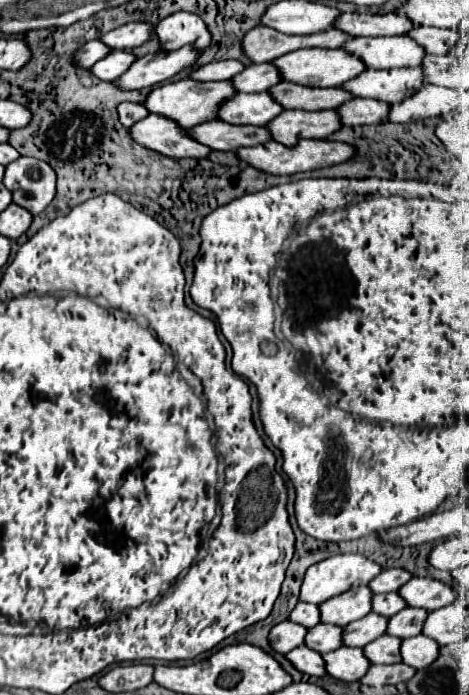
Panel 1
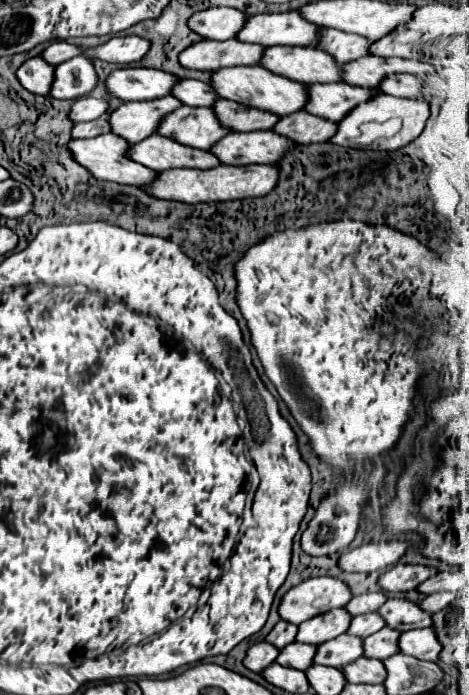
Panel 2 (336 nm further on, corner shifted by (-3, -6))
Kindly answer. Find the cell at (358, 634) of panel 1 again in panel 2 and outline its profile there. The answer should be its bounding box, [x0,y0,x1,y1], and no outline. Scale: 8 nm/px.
[314,634,362,668]

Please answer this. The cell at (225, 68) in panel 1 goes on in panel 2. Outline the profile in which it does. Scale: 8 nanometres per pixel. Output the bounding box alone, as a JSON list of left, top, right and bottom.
[106,68,178,102]

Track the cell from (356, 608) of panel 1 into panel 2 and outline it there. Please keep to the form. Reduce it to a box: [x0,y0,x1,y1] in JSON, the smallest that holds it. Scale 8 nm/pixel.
[298,608,352,646]

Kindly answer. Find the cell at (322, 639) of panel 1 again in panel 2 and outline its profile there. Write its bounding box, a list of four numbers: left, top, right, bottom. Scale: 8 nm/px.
[276,642,316,672]

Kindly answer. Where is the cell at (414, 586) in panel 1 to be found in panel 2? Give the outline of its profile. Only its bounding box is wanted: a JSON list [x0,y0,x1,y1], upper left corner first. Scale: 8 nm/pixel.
[378,598,432,632]

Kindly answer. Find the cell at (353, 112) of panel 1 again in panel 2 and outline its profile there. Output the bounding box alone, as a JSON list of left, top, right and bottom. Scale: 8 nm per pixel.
[272,110,338,144]

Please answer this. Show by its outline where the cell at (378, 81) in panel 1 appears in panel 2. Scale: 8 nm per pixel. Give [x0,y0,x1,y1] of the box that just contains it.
[304,82,376,122]

